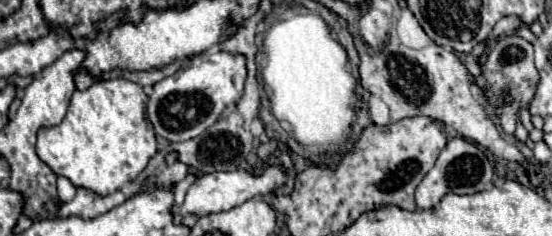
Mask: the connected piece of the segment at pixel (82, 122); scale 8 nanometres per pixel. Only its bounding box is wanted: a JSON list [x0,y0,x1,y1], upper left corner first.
[37,77,157,195]

